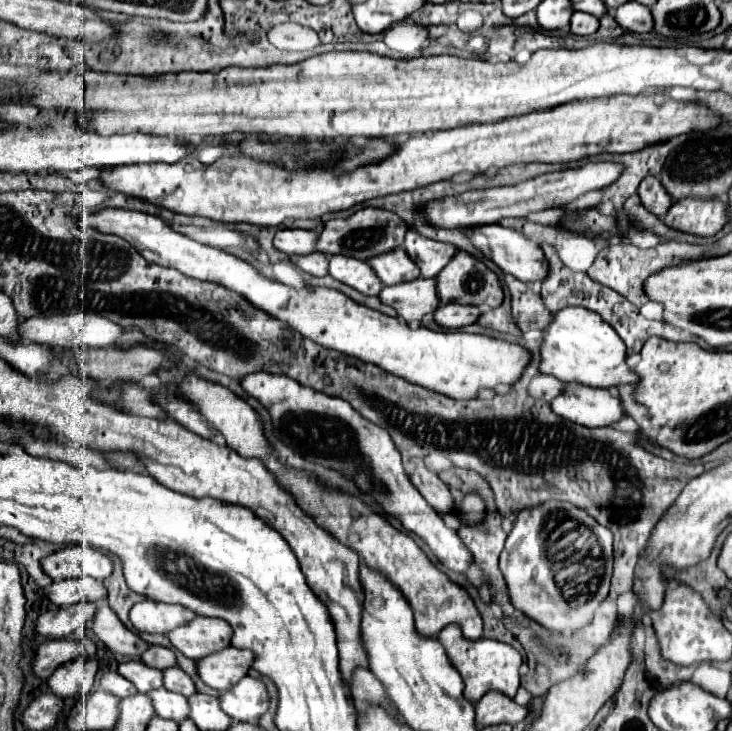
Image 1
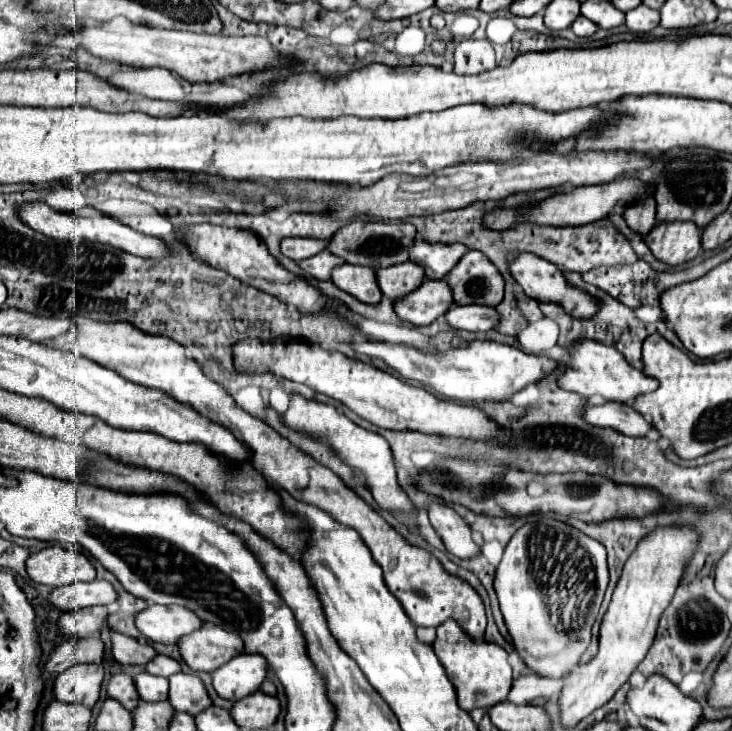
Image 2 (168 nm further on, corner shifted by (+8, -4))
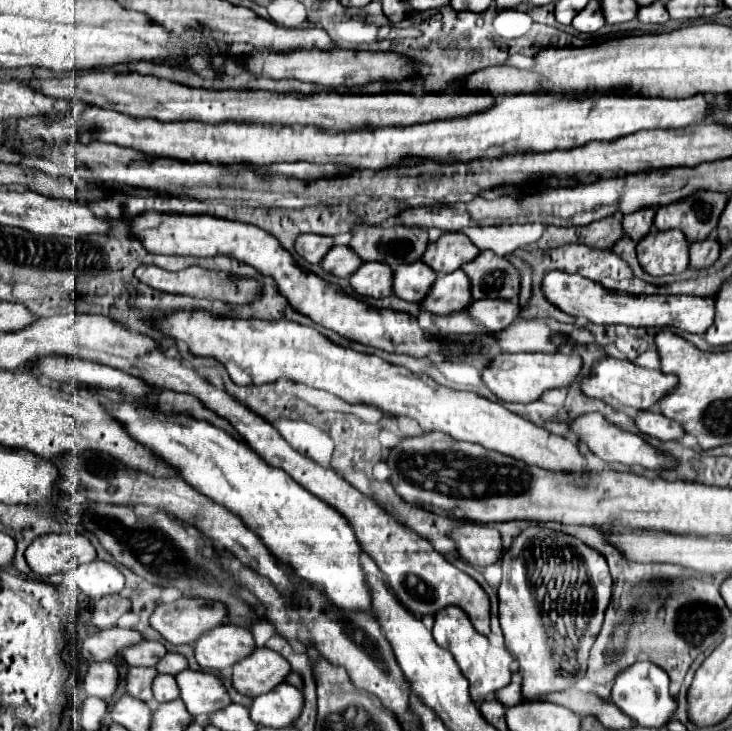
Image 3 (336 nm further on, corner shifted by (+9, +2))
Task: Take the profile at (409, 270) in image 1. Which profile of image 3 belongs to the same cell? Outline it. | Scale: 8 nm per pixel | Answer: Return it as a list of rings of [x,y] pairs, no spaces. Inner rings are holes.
[[[423,262],[403,264],[395,270],[393,278],[393,294],[407,300],[407,302],[421,302],[429,292],[429,286],[437,280],[437,274],[429,270]]]

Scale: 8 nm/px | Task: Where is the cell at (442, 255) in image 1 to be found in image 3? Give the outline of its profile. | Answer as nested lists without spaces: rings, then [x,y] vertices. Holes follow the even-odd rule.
[[[447,232],[437,242],[429,242],[421,262],[431,266],[437,274],[451,274],[451,270],[477,258],[479,248],[461,232]]]

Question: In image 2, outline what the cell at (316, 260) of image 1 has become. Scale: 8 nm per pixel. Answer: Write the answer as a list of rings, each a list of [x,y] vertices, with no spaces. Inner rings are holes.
[[[322,250],[322,252],[316,254],[314,258],[302,260],[298,266],[300,266],[306,274],[310,274],[312,278],[316,278],[316,280],[330,280],[330,272],[332,272],[332,268],[338,266],[338,264],[342,264],[342,260],[338,260],[338,256]]]

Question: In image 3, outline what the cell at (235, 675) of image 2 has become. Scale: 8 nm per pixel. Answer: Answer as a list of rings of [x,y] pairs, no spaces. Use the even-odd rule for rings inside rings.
[[[257,648],[249,658],[233,666],[233,688],[257,698],[281,684],[291,672],[289,662],[269,648]]]

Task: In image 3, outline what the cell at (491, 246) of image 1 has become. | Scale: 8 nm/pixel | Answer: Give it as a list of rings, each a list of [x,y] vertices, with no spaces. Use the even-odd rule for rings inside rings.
[[[549,272],[543,278],[543,292],[559,310],[575,316],[587,318],[593,324],[625,324],[633,328],[677,328],[683,332],[705,334],[713,324],[715,314],[715,298],[711,296],[693,296],[693,294],[627,294],[627,292],[613,292],[603,288],[597,282],[591,282],[579,274],[565,274],[565,272]]]

